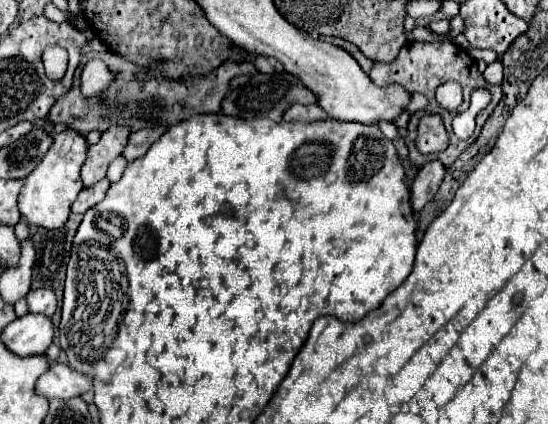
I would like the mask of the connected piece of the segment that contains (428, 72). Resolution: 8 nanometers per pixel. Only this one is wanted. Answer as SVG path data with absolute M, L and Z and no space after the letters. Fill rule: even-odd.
M407 42L407 44L401 48L399 56L397 56L393 62L389 62L389 64L377 64L377 62L375 62L375 64L373 64L373 70L371 70L371 78L373 78L373 82L375 82L377 86L399 84L399 86L403 86L409 94L421 92L421 94L429 100L427 108L425 108L423 112L415 112L415 114L411 116L409 124L407 124L407 132L409 132L409 134L407 134L407 138L405 138L405 144L407 144L407 148L409 148L409 160L411 160L411 164L413 164L415 168L421 168L421 166L425 166L425 164L431 162L431 160L439 160L445 168L451 168L453 162L459 158L459 154L461 154L469 144L475 142L475 138L479 136L479 132L481 132L485 120L489 118L489 114L493 112L493 108L499 104L499 100L501 100L501 96L503 96L501 86L487 84L485 78L483 78L483 74L479 74L479 70L477 70L477 62L471 60L471 56L469 56L467 52L463 52L461 46L455 46L455 44L451 44L451 42L443 42L443 44L441 44L441 42L433 42L433 44ZM447 80L455 80L455 82L459 82L461 88L463 88L463 104L461 104L457 110L453 110L453 112L441 108L441 106L437 104L437 100L435 100L435 90L437 90L437 86L445 84ZM475 88L485 88L485 90L489 90L489 92L491 92L491 102L489 102L489 106L487 106L487 114L477 114L477 128L475 128L473 136L471 136L469 140L459 140L457 136L453 136L451 120L453 120L453 116L459 114L461 110L467 110L467 108L469 108L469 98L471 98L471 92L473 92ZM429 112L441 114L443 124L445 124L445 128L447 128L447 132L449 132L449 150L445 150L445 152L441 152L441 154L423 156L423 154L419 154L417 148L415 148L415 136L417 136L417 122L419 122L419 118L425 116L425 114L429 114Z

